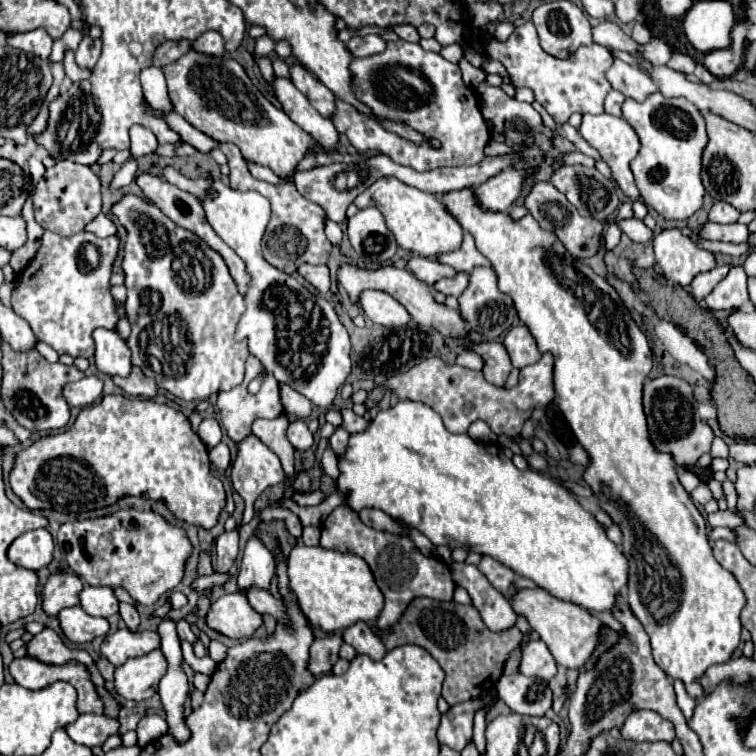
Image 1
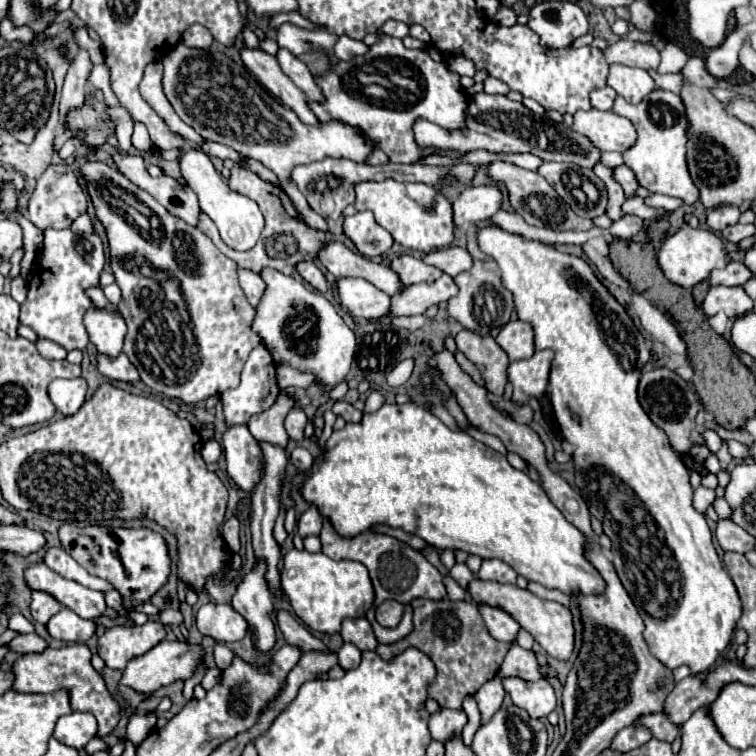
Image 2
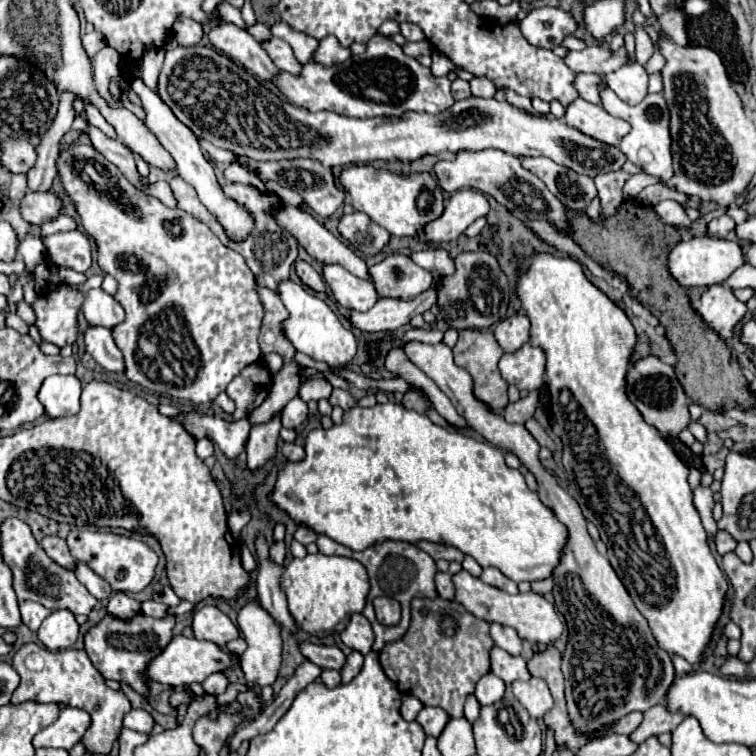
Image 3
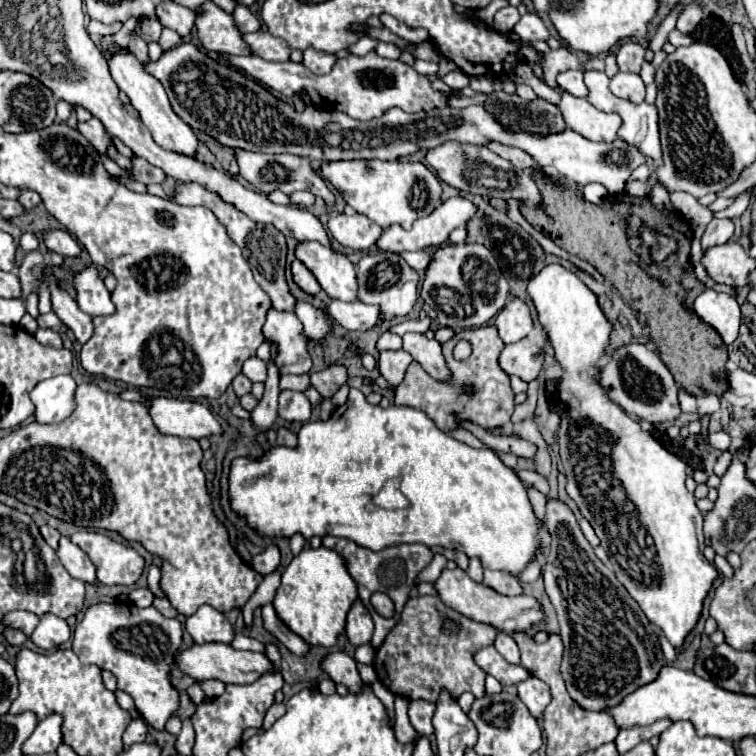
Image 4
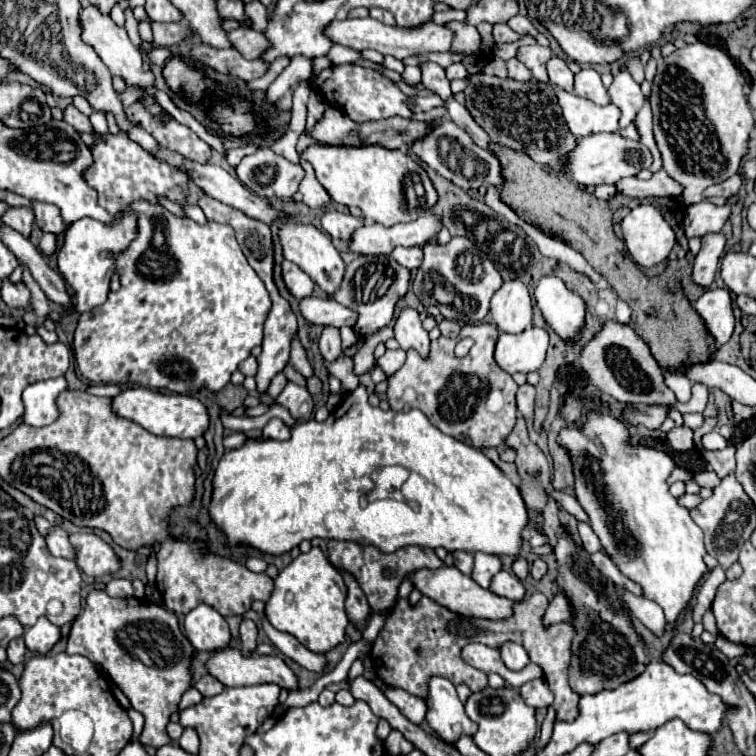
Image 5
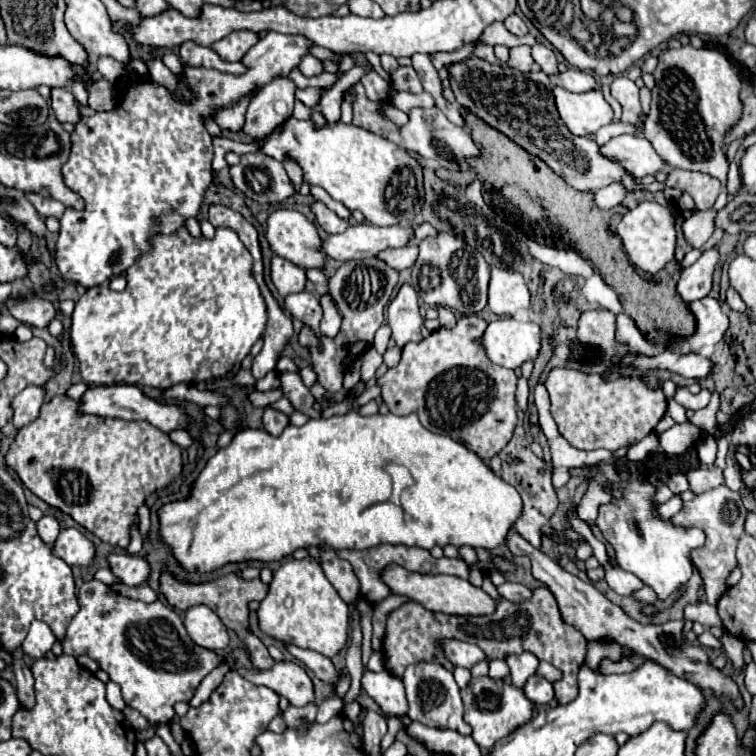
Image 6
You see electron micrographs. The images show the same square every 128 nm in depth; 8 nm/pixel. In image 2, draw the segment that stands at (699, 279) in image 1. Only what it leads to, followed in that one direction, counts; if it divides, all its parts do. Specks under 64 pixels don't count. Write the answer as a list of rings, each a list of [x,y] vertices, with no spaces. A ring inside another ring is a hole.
[[[728,262],[726,268],[714,270],[710,274],[710,286],[744,286],[750,278],[754,278],[754,272],[744,262]]]

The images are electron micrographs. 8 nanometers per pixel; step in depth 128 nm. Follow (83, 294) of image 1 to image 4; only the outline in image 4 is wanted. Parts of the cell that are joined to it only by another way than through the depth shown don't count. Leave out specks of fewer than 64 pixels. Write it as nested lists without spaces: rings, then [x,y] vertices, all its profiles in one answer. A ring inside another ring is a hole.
[[[64,228],[44,230],[44,244],[48,246],[48,250],[58,252],[62,256],[78,256],[80,254],[80,244]],[[54,312],[40,314],[38,316],[38,326],[40,328],[50,328],[50,330],[56,330],[56,332],[64,332],[66,330],[66,326],[60,322],[60,318]]]

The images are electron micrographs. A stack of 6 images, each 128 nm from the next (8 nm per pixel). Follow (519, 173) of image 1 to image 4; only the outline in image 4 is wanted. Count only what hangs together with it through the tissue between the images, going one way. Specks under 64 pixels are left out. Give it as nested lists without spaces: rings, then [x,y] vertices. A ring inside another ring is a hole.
[[[456,196],[456,198],[450,198],[444,204],[440,204],[432,214],[428,214],[424,218],[418,218],[410,230],[404,230],[398,224],[382,228],[382,234],[380,234],[380,240],[376,240],[376,246],[378,246],[378,250],[396,252],[396,254],[400,254],[404,250],[424,250],[428,246],[442,246],[448,240],[448,234],[454,228],[464,226],[474,214],[476,214],[476,206],[470,200]]]

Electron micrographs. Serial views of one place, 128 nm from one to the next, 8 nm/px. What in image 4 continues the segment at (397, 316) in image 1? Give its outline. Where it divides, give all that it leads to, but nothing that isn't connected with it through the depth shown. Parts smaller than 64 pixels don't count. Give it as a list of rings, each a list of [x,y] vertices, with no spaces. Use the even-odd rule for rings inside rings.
[[[298,242],[296,258],[316,276],[330,298],[344,302],[356,300],[356,270],[342,252],[320,242]]]

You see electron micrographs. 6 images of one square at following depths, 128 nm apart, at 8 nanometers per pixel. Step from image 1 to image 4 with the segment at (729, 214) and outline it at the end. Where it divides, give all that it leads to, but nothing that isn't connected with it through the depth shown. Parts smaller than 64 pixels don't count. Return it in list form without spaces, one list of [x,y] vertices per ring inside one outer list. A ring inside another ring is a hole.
[[[714,218],[710,224],[708,224],[708,228],[706,228],[706,232],[704,232],[704,236],[702,236],[702,250],[706,252],[708,248],[712,248],[712,246],[720,246],[720,244],[726,244],[730,238],[732,238],[732,234],[734,234],[734,224],[732,224],[732,220],[718,220],[718,218]]]

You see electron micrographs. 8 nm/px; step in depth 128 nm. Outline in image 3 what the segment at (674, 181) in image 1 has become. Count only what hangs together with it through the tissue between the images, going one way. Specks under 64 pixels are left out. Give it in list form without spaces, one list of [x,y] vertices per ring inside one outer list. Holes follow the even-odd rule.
[[[604,82],[600,84],[600,98],[602,98],[602,108],[618,118],[624,118],[632,126],[632,134],[624,136],[620,142],[620,150],[626,154],[630,162],[640,166],[652,176],[660,178],[670,178],[672,176],[672,154],[670,154],[670,132],[668,132],[668,108],[666,100],[662,94],[648,94],[640,104],[630,106],[624,100],[620,100]]]

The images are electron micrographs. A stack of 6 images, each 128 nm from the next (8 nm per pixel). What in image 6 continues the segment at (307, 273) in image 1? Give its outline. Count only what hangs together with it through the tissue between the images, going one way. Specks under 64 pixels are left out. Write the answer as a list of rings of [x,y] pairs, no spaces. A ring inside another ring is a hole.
[[[274,256],[270,262],[270,278],[280,296],[286,296],[292,292],[302,292],[304,284],[306,284],[304,270],[280,256]]]

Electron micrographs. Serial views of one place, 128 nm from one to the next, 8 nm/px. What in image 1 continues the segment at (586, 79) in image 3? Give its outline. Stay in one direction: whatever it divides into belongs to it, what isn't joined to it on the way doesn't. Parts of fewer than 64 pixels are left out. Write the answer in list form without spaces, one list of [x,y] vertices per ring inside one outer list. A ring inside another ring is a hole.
[[[610,90],[608,96],[606,96],[606,100],[604,100],[604,110],[606,110],[608,114],[612,114],[612,116],[622,116],[622,114],[620,114],[622,102],[624,102],[624,96],[622,96],[618,90]]]

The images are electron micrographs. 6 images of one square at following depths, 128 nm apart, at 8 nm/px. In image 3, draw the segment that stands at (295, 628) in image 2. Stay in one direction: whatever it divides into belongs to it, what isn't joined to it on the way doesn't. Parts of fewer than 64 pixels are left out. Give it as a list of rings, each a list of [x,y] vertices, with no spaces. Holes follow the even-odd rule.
[[[304,642],[300,646],[302,654],[314,662],[316,666],[320,666],[322,670],[342,670],[346,664],[346,656],[338,646],[320,646],[320,644],[312,644],[312,642]]]

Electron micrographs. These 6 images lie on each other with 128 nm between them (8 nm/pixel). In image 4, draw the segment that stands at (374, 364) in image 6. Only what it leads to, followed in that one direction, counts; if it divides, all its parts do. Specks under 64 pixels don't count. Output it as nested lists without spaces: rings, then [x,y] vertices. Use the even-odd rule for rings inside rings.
[[[350,388],[348,400],[344,406],[336,408],[330,416],[330,420],[322,422],[306,422],[302,424],[302,428],[298,430],[298,444],[296,448],[288,448],[288,446],[272,446],[268,452],[264,452],[260,458],[252,460],[252,458],[234,458],[230,464],[230,474],[228,474],[228,496],[230,496],[230,506],[232,510],[246,518],[248,526],[252,530],[256,530],[260,536],[264,538],[292,538],[294,534],[302,534],[306,540],[310,540],[312,536],[340,536],[340,538],[348,538],[354,540],[356,544],[360,544],[362,548],[372,548],[372,550],[380,550],[380,548],[390,548],[392,544],[412,544],[412,542],[420,542],[426,546],[442,546],[442,548],[452,548],[452,550],[460,550],[464,554],[468,554],[470,558],[476,556],[482,560],[484,568],[492,568],[492,570],[504,570],[510,572],[512,576],[520,574],[528,560],[532,558],[532,554],[536,552],[536,530],[540,526],[540,522],[536,520],[530,500],[526,496],[526,488],[520,482],[520,478],[516,476],[516,472],[512,468],[506,468],[502,464],[502,460],[492,452],[492,450],[476,450],[470,448],[458,440],[454,440],[452,436],[444,434],[422,410],[416,408],[408,408],[408,406],[390,406],[390,408],[380,408],[380,406],[372,406],[366,402],[366,396],[360,390]],[[388,478],[402,478],[402,494],[408,500],[414,500],[414,504],[410,504],[408,510],[384,510],[384,508],[376,508],[370,504],[370,498],[382,488],[384,480]]]

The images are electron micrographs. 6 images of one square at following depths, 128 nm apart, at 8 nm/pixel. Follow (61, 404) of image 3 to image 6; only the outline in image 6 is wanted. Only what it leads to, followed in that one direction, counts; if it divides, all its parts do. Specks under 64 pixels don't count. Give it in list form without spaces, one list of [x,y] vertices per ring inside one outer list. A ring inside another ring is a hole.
[[[28,386],[24,388],[10,404],[12,408],[12,424],[16,430],[28,426],[36,416],[38,416],[38,410],[44,402],[44,388],[40,386]]]

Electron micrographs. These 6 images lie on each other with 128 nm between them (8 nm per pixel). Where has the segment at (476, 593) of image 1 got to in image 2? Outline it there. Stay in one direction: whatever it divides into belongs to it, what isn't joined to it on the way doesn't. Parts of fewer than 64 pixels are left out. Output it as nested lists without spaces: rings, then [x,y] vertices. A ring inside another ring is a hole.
[[[454,564],[454,568],[450,570],[450,576],[452,576],[462,588],[466,588],[468,582],[474,578],[474,574],[466,568],[466,564]],[[480,606],[480,614],[482,614],[492,638],[496,638],[500,642],[508,642],[508,644],[512,644],[516,640],[520,626],[512,616],[508,616],[506,612],[502,612],[498,608],[490,608],[490,606]]]

